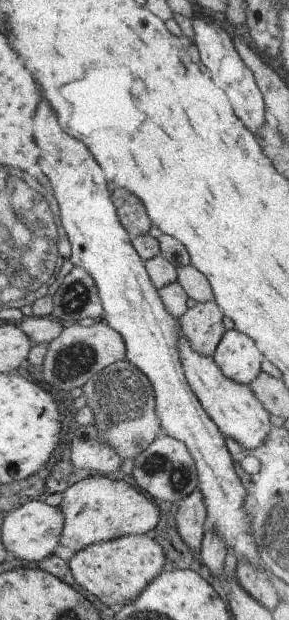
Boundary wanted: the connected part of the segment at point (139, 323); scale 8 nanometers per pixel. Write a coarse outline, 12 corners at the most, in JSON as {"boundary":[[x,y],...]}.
{"boundary":[[47,100],[33,136],[71,262],[189,448],[211,526],[264,568],[225,436],[185,378],[180,322],[103,172]]}

